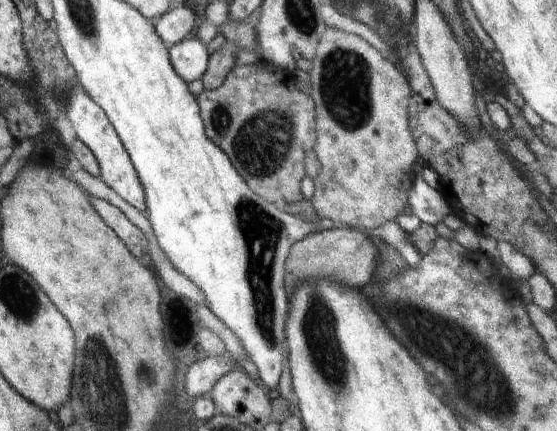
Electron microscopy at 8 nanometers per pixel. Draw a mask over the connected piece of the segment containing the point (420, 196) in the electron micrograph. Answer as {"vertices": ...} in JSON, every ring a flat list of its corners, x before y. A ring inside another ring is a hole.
{"vertices":[[417,151,417,161,414,162,413,170,415,177,409,189,410,214,416,215,420,221,436,225,448,214,452,214,450,204,446,201,441,191,430,187,422,178,420,161,422,157]]}

